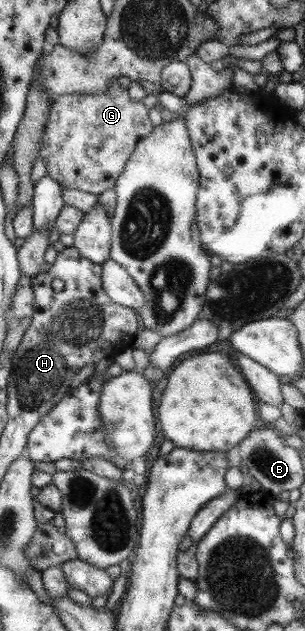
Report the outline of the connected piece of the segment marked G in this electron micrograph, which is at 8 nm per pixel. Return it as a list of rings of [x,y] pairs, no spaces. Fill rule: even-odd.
[[[117,78],[110,79],[106,90],[101,94],[69,94],[54,98],[50,103],[47,129],[43,131],[37,155],[44,161],[46,175],[61,187],[96,196],[105,189],[112,188],[133,153],[134,147],[142,137],[151,134],[153,125],[147,119],[147,110],[141,105],[141,101],[129,99],[127,90],[117,84]]]

